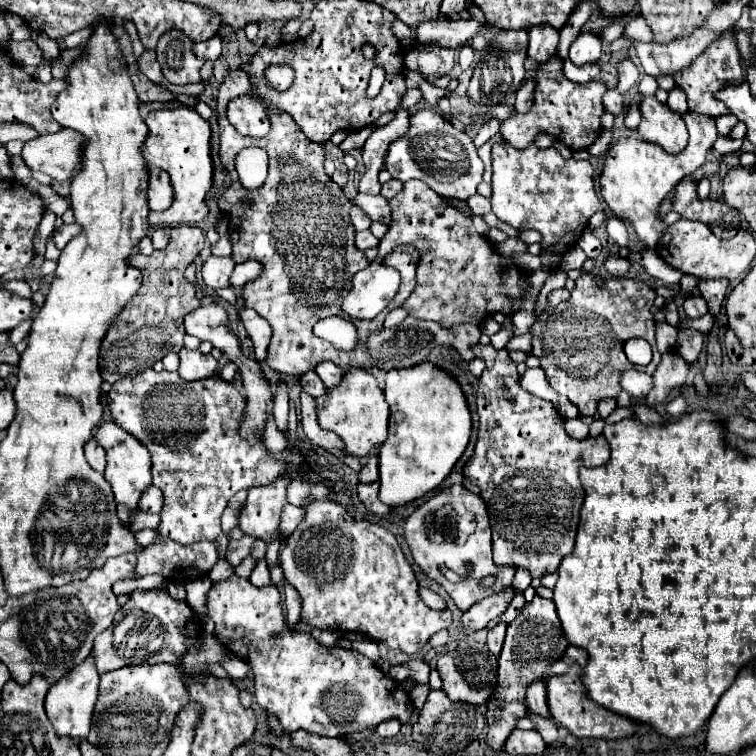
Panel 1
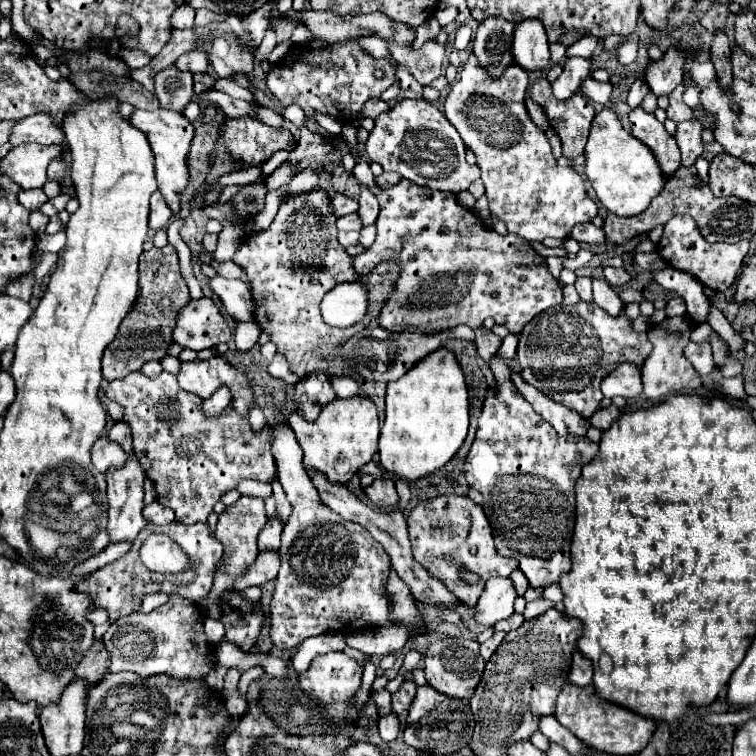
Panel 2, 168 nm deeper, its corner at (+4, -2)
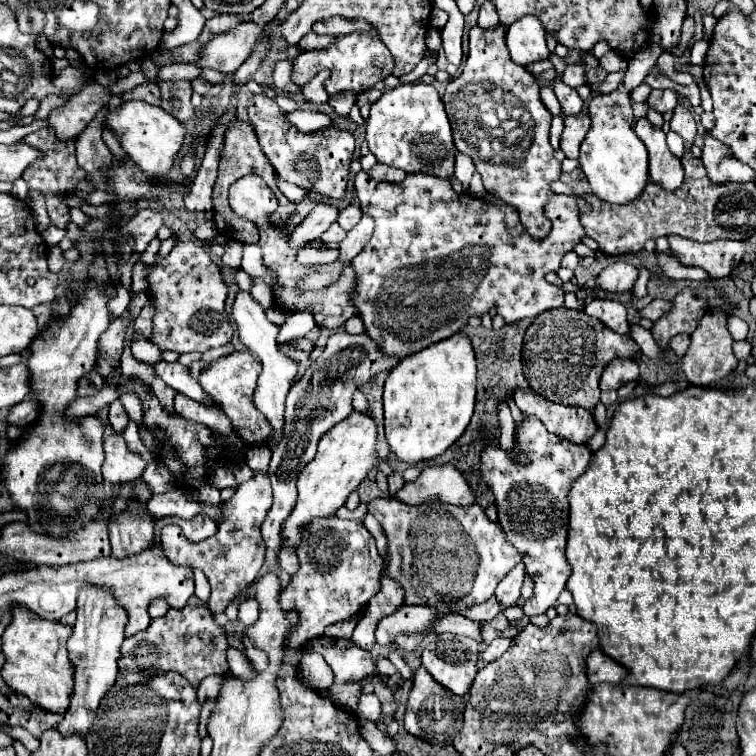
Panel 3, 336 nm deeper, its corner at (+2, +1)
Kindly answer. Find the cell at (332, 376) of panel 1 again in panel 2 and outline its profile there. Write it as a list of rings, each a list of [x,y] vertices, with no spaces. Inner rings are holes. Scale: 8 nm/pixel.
[[[341,375],[341,377],[331,377],[331,385],[333,391],[337,393],[337,397],[353,397],[359,393],[359,385],[353,377]]]

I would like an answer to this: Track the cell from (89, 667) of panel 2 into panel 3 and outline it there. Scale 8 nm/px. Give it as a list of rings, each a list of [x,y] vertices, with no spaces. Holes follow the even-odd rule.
[[[87,588],[77,596],[77,624],[69,638],[69,654],[75,664],[75,692],[71,698],[71,706],[57,726],[61,736],[81,734],[87,736],[93,718],[97,716],[97,708],[101,698],[113,688],[117,680],[117,660],[121,656],[121,644],[125,640],[125,624],[127,612],[125,608],[107,592],[107,588]]]

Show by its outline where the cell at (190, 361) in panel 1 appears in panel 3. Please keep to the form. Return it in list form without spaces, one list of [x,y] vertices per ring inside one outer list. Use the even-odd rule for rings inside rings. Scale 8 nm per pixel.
[[[233,352],[213,362],[199,378],[199,384],[203,386],[203,390],[209,396],[213,396],[213,400],[223,408],[223,412],[233,424],[233,430],[249,448],[265,446],[267,440],[271,438],[271,424],[265,420],[265,416],[259,410],[255,410],[251,402],[257,378],[259,378],[259,360],[249,352]]]

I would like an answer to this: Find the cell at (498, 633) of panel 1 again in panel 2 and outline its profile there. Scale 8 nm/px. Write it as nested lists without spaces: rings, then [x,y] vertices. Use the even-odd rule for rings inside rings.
[[[495,633],[491,639],[487,639],[485,643],[481,643],[481,657],[489,659],[495,653],[495,649],[499,647],[499,643],[503,641],[503,637],[505,637],[505,633]]]

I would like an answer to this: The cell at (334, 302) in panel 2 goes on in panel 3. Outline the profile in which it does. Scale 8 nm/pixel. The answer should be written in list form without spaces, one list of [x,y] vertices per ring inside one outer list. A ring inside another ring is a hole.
[[[359,172],[355,176],[355,194],[359,198],[359,206],[363,210],[363,214],[371,216],[375,220],[375,232],[369,240],[369,244],[363,248],[361,254],[355,256],[355,260],[351,262],[351,266],[355,268],[355,274],[357,274],[357,284],[355,284],[355,308],[359,308],[359,318],[363,320],[365,324],[365,334],[371,336],[371,340],[375,340],[375,344],[379,344],[379,350],[385,354],[385,356],[399,356],[399,360],[443,340],[443,338],[449,338],[453,336],[455,332],[461,332],[465,326],[467,326],[467,320],[471,316],[481,316],[485,312],[491,310],[491,306],[495,304],[497,306],[497,312],[505,318],[507,324],[511,322],[517,322],[517,320],[523,320],[523,318],[533,318],[545,310],[551,310],[551,308],[557,308],[557,306],[563,306],[563,290],[549,284],[545,280],[545,274],[547,272],[555,272],[561,268],[561,258],[573,250],[577,244],[581,244],[585,232],[583,232],[583,226],[579,222],[579,206],[575,202],[573,196],[567,196],[567,194],[555,194],[551,196],[549,204],[547,204],[547,218],[553,222],[553,230],[547,238],[543,240],[535,240],[527,234],[527,230],[523,228],[521,220],[519,220],[519,212],[515,212],[515,208],[511,208],[511,204],[501,204],[501,206],[495,206],[491,202],[485,202],[483,198],[475,198],[475,196],[469,196],[469,194],[457,194],[453,188],[451,188],[451,182],[449,180],[443,180],[439,176],[431,176],[431,174],[423,174],[423,172],[411,172],[407,174],[407,178],[399,184],[389,184],[389,182],[377,182],[377,180],[371,180],[367,172]]]

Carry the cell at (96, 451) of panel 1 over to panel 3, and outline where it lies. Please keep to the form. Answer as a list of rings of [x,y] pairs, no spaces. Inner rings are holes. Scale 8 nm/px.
[[[111,434],[103,440],[103,480],[111,484],[125,484],[131,480],[141,478],[143,470],[147,468],[147,462],[137,454],[131,452],[125,444],[125,438],[121,434]]]

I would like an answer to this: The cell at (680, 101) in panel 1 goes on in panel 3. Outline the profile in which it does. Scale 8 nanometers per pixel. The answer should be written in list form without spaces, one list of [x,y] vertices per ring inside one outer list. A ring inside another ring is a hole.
[[[669,132],[669,134],[667,134],[667,144],[669,144],[669,150],[671,150],[671,152],[675,152],[675,156],[677,156],[677,158],[681,158],[681,156],[683,156],[685,146],[683,146],[683,140],[681,140],[681,136],[679,136],[679,134]]]

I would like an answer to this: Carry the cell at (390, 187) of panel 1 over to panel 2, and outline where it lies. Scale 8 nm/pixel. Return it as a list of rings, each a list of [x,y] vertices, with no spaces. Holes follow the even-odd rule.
[[[381,173],[379,177],[375,177],[375,183],[377,183],[377,187],[381,187],[381,189],[389,189],[389,187],[393,187],[399,179],[401,179],[401,177],[399,177],[397,173]]]

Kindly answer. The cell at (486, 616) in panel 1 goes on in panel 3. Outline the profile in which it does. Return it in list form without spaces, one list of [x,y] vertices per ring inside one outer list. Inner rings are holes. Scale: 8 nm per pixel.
[[[521,562],[521,564],[517,564],[517,566],[501,580],[501,584],[497,586],[495,596],[497,596],[507,608],[511,608],[511,606],[515,606],[515,604],[519,602],[519,590],[521,590],[521,586],[523,586],[525,576],[527,576],[525,564]]]

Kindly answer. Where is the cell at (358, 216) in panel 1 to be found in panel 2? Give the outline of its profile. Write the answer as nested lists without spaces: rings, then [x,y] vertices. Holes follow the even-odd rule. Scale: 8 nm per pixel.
[[[351,213],[351,215],[337,219],[339,231],[361,231],[361,227],[363,227],[363,223],[361,223],[361,217],[357,213]]]

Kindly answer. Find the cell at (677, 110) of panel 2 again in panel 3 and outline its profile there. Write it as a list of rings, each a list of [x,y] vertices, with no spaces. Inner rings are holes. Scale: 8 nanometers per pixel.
[[[677,106],[675,112],[673,112],[673,120],[671,120],[671,130],[677,132],[683,142],[685,142],[685,148],[693,148],[693,142],[695,142],[695,134],[697,134],[697,128],[695,128],[695,116],[691,114],[691,110],[687,110],[685,106]]]

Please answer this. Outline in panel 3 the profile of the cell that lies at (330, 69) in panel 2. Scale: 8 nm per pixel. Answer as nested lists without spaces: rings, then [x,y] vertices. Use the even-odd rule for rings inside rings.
[[[353,32],[347,36],[335,38],[327,48],[301,52],[297,60],[293,62],[293,82],[303,86],[305,82],[309,82],[315,74],[319,74],[325,68],[331,72],[331,76],[325,82],[325,88],[331,96],[337,92],[345,92],[345,90],[359,92],[363,86],[373,86],[375,82],[381,82],[385,76],[391,74],[393,56],[391,52],[387,52],[381,40],[371,38],[369,34],[363,34],[363,32]]]

